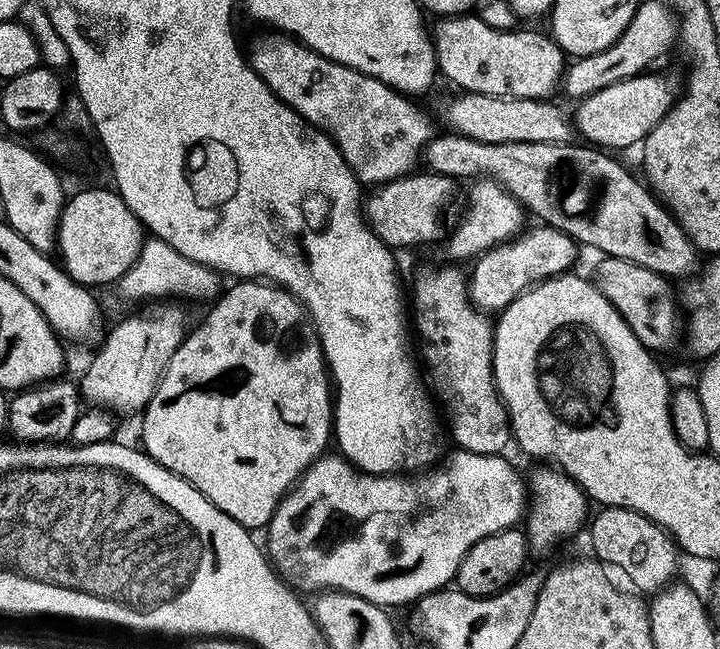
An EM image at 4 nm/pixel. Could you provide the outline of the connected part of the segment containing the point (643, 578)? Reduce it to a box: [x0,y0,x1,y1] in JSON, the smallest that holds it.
[590,506,678,594]

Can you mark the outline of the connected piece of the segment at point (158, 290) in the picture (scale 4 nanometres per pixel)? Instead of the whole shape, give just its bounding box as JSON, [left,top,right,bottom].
[118,238,221,302]

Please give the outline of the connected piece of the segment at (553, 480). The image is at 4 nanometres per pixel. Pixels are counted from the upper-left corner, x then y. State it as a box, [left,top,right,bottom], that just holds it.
[526,466,590,552]

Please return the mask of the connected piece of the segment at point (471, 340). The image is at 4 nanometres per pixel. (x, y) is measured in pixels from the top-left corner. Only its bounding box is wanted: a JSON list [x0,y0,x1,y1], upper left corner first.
[410,268,510,456]

